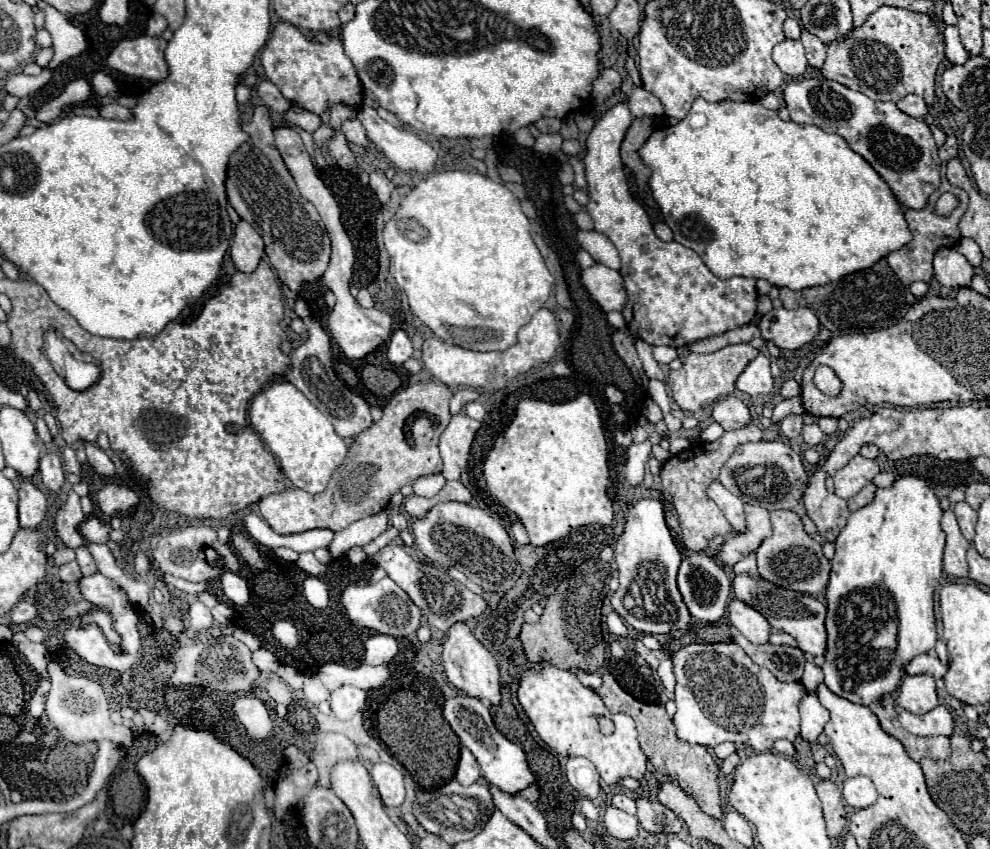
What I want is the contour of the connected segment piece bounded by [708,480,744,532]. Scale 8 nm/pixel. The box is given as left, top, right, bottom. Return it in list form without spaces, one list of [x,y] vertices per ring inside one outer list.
[[[712,480],[712,484],[708,484],[708,498],[718,504],[736,532],[744,530],[744,502],[738,496],[730,494],[718,480]]]

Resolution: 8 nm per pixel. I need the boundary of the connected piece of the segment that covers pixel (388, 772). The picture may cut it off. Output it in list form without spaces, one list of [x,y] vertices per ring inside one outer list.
[[[378,762],[372,766],[370,770],[370,776],[374,780],[374,784],[378,786],[380,790],[380,796],[382,796],[382,802],[388,806],[388,808],[394,808],[394,806],[400,806],[406,798],[406,788],[404,788],[404,776],[390,764],[384,764],[384,762]]]

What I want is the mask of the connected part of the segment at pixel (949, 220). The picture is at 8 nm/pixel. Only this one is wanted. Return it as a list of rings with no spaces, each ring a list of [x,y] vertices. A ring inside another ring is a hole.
[[[941,177],[941,179],[942,186],[940,184],[938,190],[932,194],[932,198],[928,200],[924,210],[906,210],[906,214],[904,214],[914,238],[904,248],[900,248],[898,252],[888,254],[888,258],[886,258],[890,268],[896,272],[896,276],[902,280],[904,286],[910,286],[916,280],[930,282],[932,276],[934,276],[934,270],[932,270],[932,256],[934,256],[934,252],[938,248],[942,248],[942,246],[956,246],[958,240],[960,240],[958,223],[967,210],[968,195],[964,190],[951,186],[946,177]],[[942,189],[953,193],[959,200],[959,205],[947,218],[942,218],[940,214],[936,214],[936,198],[940,196]]]

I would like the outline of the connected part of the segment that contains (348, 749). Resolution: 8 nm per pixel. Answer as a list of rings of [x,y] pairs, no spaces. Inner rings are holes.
[[[318,732],[316,734],[316,746],[312,754],[312,762],[316,764],[320,772],[320,786],[328,786],[328,774],[330,768],[344,758],[356,758],[356,744],[350,742],[344,734],[328,734],[328,732]]]

